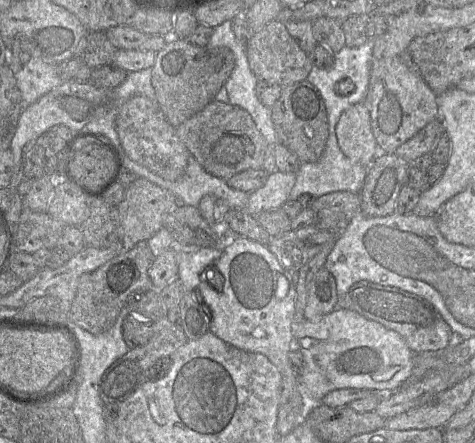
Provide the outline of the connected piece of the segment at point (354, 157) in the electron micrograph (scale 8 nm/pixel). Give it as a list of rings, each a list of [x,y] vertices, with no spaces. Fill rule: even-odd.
[[[366,102],[354,104],[342,113],[336,136],[341,151],[356,164],[368,168],[379,154]]]

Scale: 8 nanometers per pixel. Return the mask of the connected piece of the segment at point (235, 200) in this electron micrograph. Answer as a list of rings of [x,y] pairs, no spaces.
[[[190,154],[184,175],[168,190],[178,204],[198,207],[205,195],[214,195],[224,200],[233,210],[246,210],[249,194],[231,188],[226,180],[213,176]]]

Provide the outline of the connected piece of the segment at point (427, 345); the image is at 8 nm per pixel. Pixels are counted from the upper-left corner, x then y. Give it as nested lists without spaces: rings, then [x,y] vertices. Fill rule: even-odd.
[[[360,281],[345,295],[338,296],[337,308],[355,311],[397,332],[414,354],[444,351],[455,342],[450,326],[433,304],[419,295],[397,287]]]

